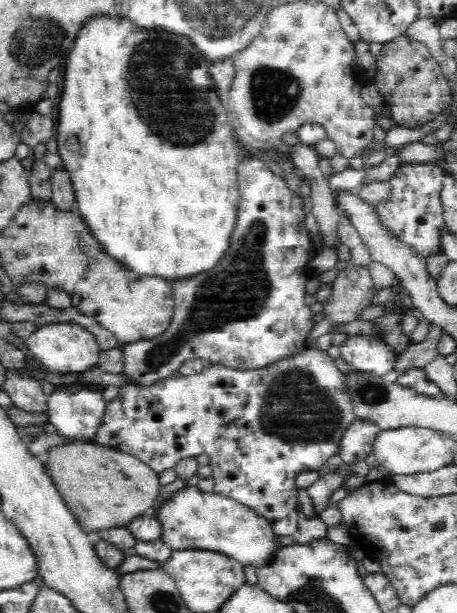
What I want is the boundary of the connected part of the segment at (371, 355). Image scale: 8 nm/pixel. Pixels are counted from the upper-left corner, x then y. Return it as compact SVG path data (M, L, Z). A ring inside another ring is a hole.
M372 334L347 336L339 350L340 356L354 370L378 377L394 369L397 357Z

